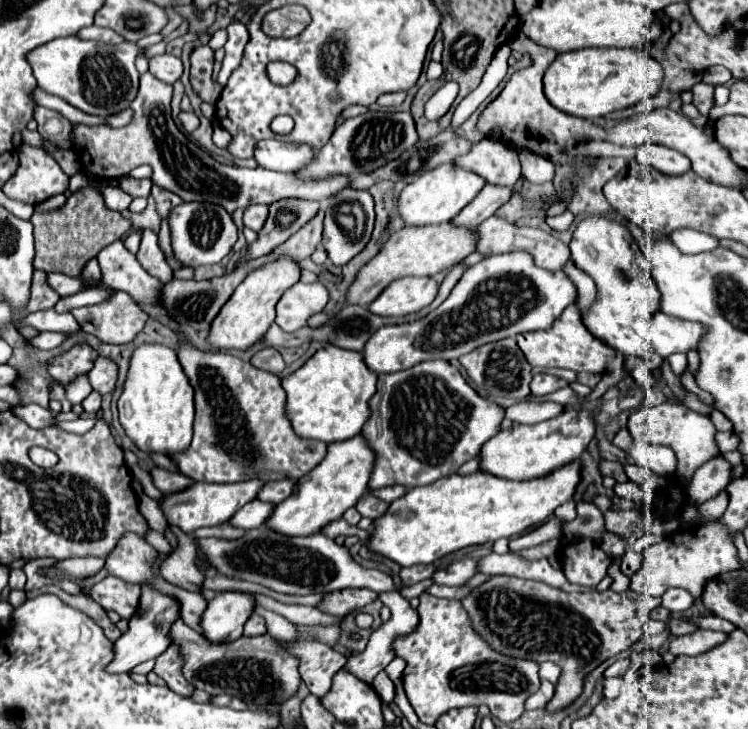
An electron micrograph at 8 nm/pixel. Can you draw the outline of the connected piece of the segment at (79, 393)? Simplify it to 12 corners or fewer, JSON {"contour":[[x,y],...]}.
{"contour":[[80,373],[68,383],[66,389],[70,403],[82,403],[92,391],[88,373]]}

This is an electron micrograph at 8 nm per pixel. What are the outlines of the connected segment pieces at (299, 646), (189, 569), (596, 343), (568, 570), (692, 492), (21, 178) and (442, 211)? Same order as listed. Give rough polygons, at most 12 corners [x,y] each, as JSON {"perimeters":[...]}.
{"perimeters":[[[320,641],[284,645],[310,693],[324,697],[346,657]],[[172,529],[176,549],[160,575],[188,591],[198,591],[202,573],[192,535]],[[566,307],[546,331],[516,337],[526,361],[610,373],[616,357]],[[594,541],[562,549],[570,583],[598,585],[612,557]],[[716,455],[700,465],[688,485],[700,505],[732,481],[732,465]],[[20,147],[6,197],[42,203],[68,189],[54,157]],[[442,165],[408,183],[398,213],[410,227],[454,219],[486,185]]]}

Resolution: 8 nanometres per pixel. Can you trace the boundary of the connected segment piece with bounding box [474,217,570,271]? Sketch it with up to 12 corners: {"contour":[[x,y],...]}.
{"contour":[[500,217],[476,227],[484,257],[526,251],[538,267],[558,271],[568,245],[534,227]]}

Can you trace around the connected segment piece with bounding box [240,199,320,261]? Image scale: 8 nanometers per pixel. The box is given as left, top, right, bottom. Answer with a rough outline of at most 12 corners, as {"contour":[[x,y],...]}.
{"contour":[[280,199],[244,259],[282,245],[320,209],[318,201]]}

